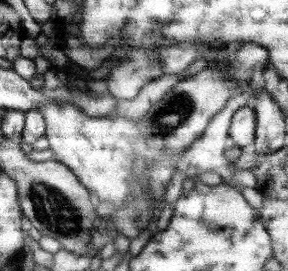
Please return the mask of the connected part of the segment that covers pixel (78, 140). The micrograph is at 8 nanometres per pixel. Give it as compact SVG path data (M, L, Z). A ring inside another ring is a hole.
M240 43L230 50L227 57L216 66L201 70L193 77L183 79L173 86L163 98L154 104L140 122L123 116L93 118L85 114L75 103L47 101L36 109L45 119L45 136L49 148L59 162L67 165L85 186L101 202L122 209L129 199L135 197L138 208L138 223L141 230L148 224L155 226L151 217L151 207L143 194L143 187L132 175L133 160L140 156L145 160L148 170L149 192L161 198L174 172L178 154L207 130L209 121L224 108L235 88L249 84L255 70L263 70L268 62L268 52L256 43Z

